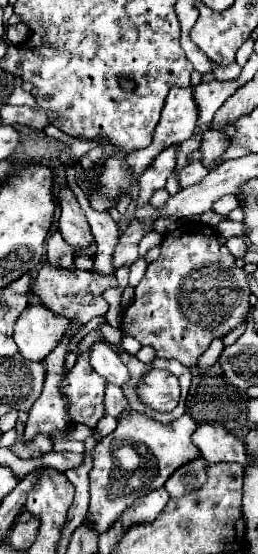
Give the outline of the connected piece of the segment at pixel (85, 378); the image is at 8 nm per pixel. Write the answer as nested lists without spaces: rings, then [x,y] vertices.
[[[87,348],[69,370],[65,382],[61,384],[61,392],[69,398],[71,422],[95,428],[105,415],[103,399],[107,381],[89,366],[89,350],[91,348]]]

